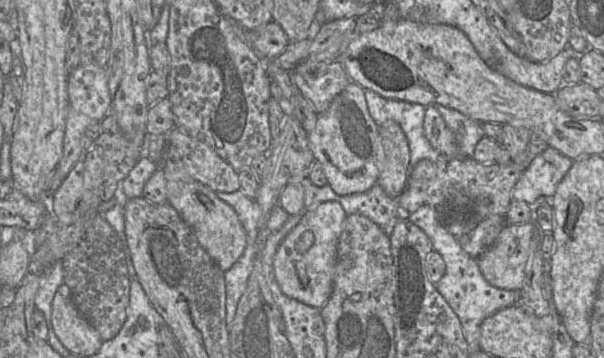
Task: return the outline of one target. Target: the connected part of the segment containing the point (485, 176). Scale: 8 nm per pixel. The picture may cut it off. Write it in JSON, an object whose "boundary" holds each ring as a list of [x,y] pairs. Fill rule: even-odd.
{"boundary":[[[534,129],[525,151],[507,164],[479,163],[472,158],[462,157],[441,158],[437,161],[423,159],[411,168],[406,188],[420,205],[435,207],[444,224],[466,221],[478,224],[492,215],[506,216],[513,187],[532,160],[548,147],[542,131]]]}

